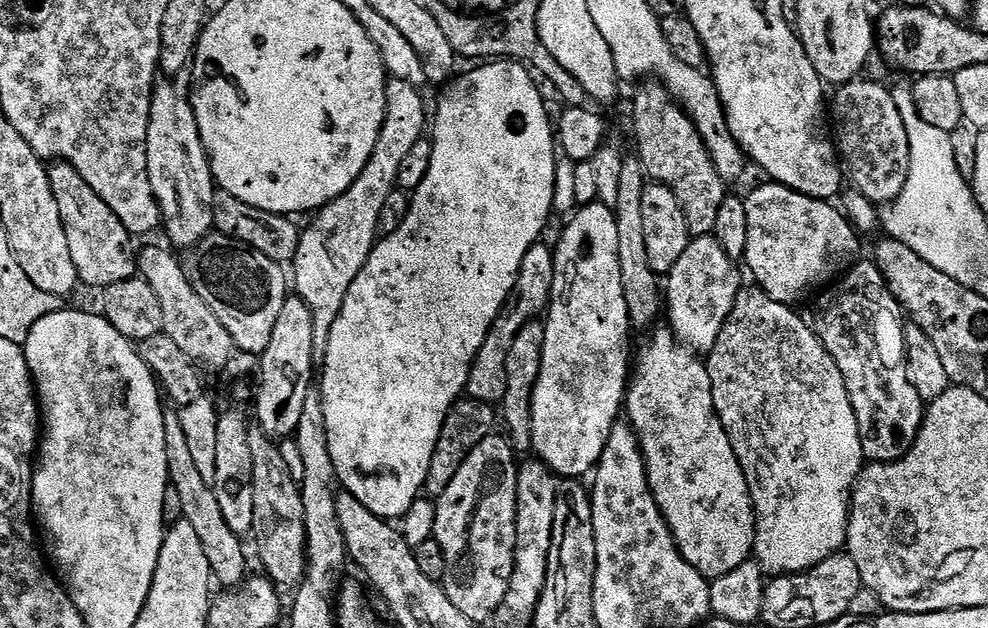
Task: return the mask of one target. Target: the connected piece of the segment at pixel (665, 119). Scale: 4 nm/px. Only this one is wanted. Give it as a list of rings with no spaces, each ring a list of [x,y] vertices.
[[[659,82],[639,85],[632,100],[632,128],[636,131],[636,148],[640,165],[649,181],[664,184],[678,198],[686,214],[689,237],[711,236],[716,231],[718,210],[726,195],[726,183],[708,153],[695,122]]]

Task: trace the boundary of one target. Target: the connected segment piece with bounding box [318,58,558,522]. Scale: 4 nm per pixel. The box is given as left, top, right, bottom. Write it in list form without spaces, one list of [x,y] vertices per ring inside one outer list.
[[[500,58],[492,63],[496,64],[484,64],[465,76],[457,75],[443,89],[445,92],[436,104],[436,121],[433,124],[431,121],[430,124],[430,170],[426,170],[422,186],[418,186],[415,192],[411,193],[408,213],[402,226],[399,226],[394,234],[377,243],[366,266],[362,266],[358,278],[354,278],[354,286],[350,286],[350,294],[346,294],[346,302],[342,302],[342,314],[338,314],[338,322],[334,322],[330,330],[326,354],[322,357],[324,377],[321,380],[319,377],[318,391],[320,399],[324,402],[326,434],[337,481],[347,495],[358,498],[358,502],[362,502],[366,510],[370,510],[385,522],[396,522],[399,516],[406,515],[411,510],[416,495],[424,492],[430,462],[434,458],[434,450],[438,446],[438,438],[442,434],[448,411],[461,399],[467,386],[471,364],[482,349],[492,323],[499,317],[509,301],[509,296],[515,290],[526,252],[543,237],[540,235],[548,224],[548,215],[553,215],[554,212],[552,203],[558,163],[558,140],[554,135],[554,120],[548,117],[544,96],[540,93],[539,86],[532,81],[533,73],[523,63],[513,62],[508,58]]]

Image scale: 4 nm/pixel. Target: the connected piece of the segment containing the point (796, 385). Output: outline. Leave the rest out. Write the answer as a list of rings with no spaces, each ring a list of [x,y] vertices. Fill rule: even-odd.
[[[751,286],[741,287],[738,298],[734,302],[734,310],[730,314],[728,321],[722,326],[722,334],[718,334],[718,342],[714,342],[711,352],[707,353],[706,363],[708,373],[710,374],[710,386],[714,394],[714,406],[718,418],[722,422],[722,426],[726,430],[726,438],[730,438],[730,446],[734,446],[734,454],[738,458],[738,462],[742,466],[742,474],[746,474],[746,482],[748,489],[752,495],[752,508],[756,511],[756,546],[754,549],[754,560],[757,560],[762,567],[772,576],[792,576],[795,572],[806,572],[813,568],[815,564],[820,564],[826,558],[837,555],[845,547],[848,538],[848,514],[850,511],[850,501],[852,498],[852,489],[856,487],[856,480],[860,476],[860,469],[866,463],[866,457],[862,450],[862,442],[860,441],[860,431],[858,430],[858,422],[854,418],[854,406],[850,406],[850,398],[846,394],[846,386],[842,378],[842,370],[838,370],[838,366],[834,362],[834,358],[830,358],[828,351],[822,346],[822,342],[808,329],[808,321],[803,315],[799,316],[796,310],[793,310],[789,305],[782,302],[774,302],[774,298],[770,298],[764,292],[760,291],[759,287]]]

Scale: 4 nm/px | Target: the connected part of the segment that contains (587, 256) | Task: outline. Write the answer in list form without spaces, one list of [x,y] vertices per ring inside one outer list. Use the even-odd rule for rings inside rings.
[[[586,204],[575,209],[572,221],[564,228],[560,241],[554,244],[554,278],[552,296],[546,309],[544,326],[544,345],[542,346],[542,366],[538,374],[538,382],[534,386],[532,395],[532,452],[540,463],[549,468],[560,478],[584,478],[591,473],[602,458],[602,450],[610,438],[610,430],[618,423],[619,414],[626,404],[626,389],[630,383],[630,356],[628,360],[628,311],[626,310],[626,294],[622,294],[622,266],[618,266],[618,222],[613,209],[605,204]]]

